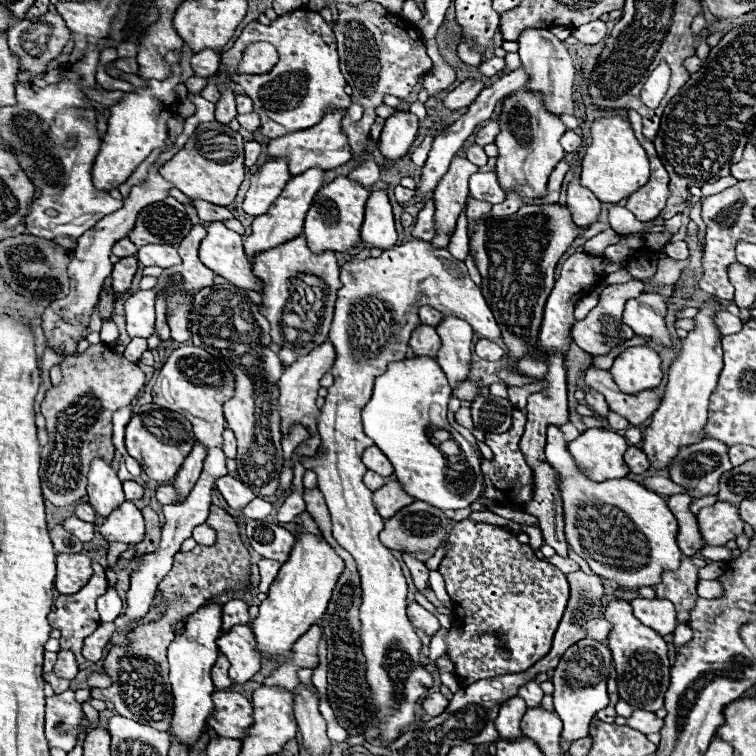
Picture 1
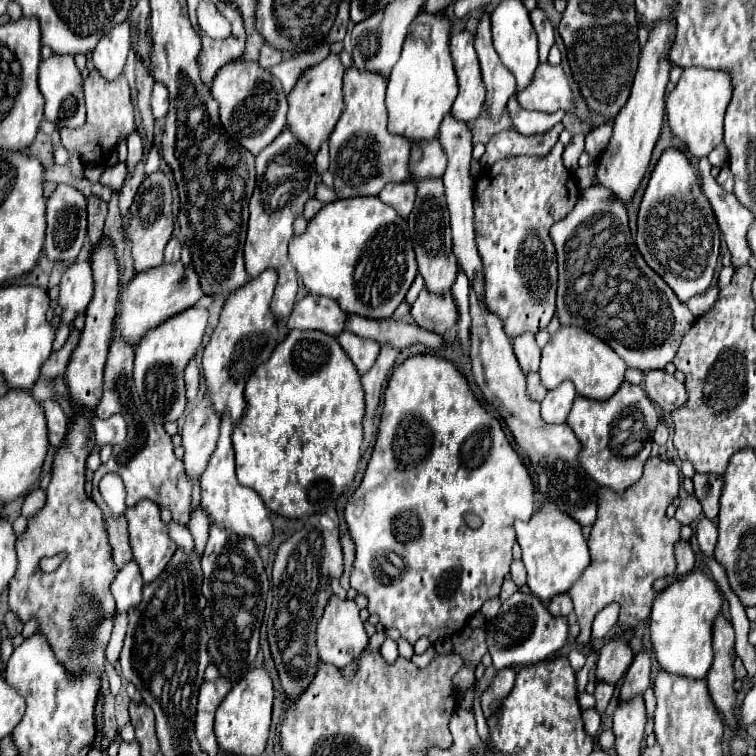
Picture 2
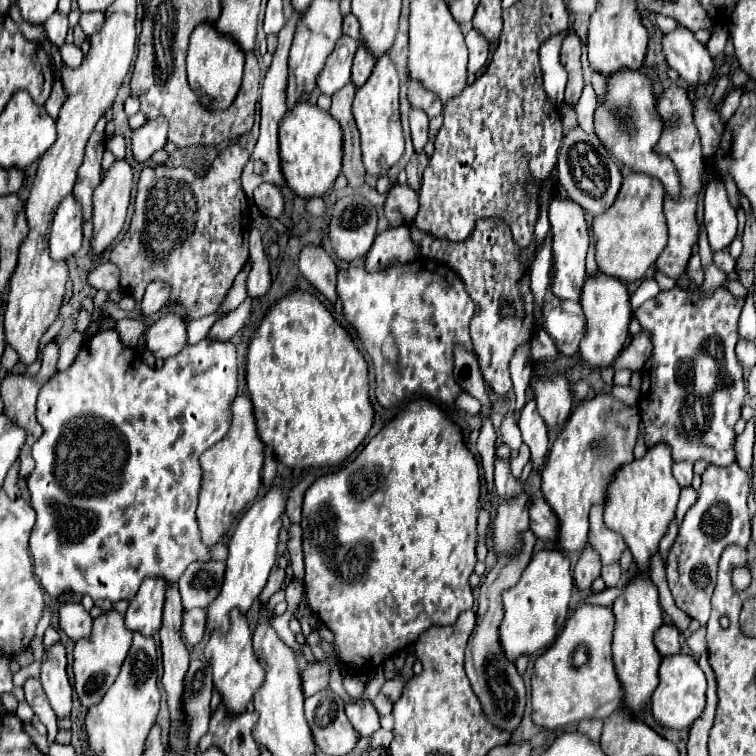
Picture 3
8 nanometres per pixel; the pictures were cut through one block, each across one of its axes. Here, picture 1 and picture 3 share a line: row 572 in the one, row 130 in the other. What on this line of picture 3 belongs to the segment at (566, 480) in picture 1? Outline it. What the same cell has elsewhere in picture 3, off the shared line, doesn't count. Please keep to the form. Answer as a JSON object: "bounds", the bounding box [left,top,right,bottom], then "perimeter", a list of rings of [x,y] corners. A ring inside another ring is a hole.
{"bounds":[596,70,678,198],"perimeter":[[[620,70],[618,74],[608,78],[608,98],[598,106],[596,112],[596,134],[622,164],[630,166],[634,172],[646,172],[650,176],[658,176],[664,184],[664,190],[676,198],[678,192],[678,172],[666,156],[658,156],[654,152],[654,142],[658,142],[662,134],[664,120],[660,120],[656,112],[656,98],[652,92],[652,84],[648,76],[638,70]]]}

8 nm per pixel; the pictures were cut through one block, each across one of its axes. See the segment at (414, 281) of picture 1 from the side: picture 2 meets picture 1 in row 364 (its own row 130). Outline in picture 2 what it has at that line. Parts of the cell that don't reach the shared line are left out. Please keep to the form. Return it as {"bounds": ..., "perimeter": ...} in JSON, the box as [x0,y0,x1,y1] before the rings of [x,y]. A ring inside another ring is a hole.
{"bounds":[330,66,410,198],"perimeter":[[[350,66],[344,74],[344,112],[336,122],[330,134],[330,172],[334,174],[334,190],[338,198],[354,198],[354,196],[378,196],[380,188],[386,182],[404,182],[408,180],[408,156],[410,144],[404,136],[392,136],[386,128],[388,112],[384,104],[386,96],[386,78],[360,72]]]}

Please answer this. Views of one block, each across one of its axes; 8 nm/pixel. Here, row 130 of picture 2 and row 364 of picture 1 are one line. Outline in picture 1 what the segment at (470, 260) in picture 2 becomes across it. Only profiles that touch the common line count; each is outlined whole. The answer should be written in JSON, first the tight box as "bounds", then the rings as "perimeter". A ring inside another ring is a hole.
{"bounds":[436,316,474,390],"perimeter":[[[446,316],[438,326],[436,326],[438,336],[442,338],[442,346],[438,350],[438,364],[448,376],[448,382],[452,390],[460,380],[468,378],[470,372],[470,344],[472,344],[472,334],[474,330],[470,324],[466,324],[460,318],[450,318]]]}

